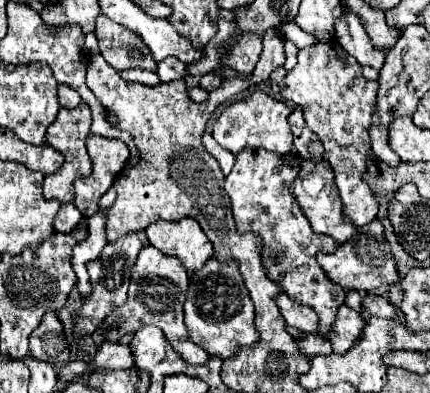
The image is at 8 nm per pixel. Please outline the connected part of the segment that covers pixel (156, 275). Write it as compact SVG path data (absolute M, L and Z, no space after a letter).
M155 246L143 248L137 256L133 270L131 270L129 298L121 308L111 312L103 320L103 326L97 330L99 336L93 336L95 344L101 344L103 340L117 340L119 336L125 336L125 334L135 334L141 326L151 324L151 326L159 326L163 330L163 334L169 340L169 344L173 346L173 350L189 366L205 366L211 360L211 356L187 338L189 332L187 332L187 326L183 322L183 300L185 300L187 284L189 284L187 272L177 258L163 256L163 252L157 250Z

